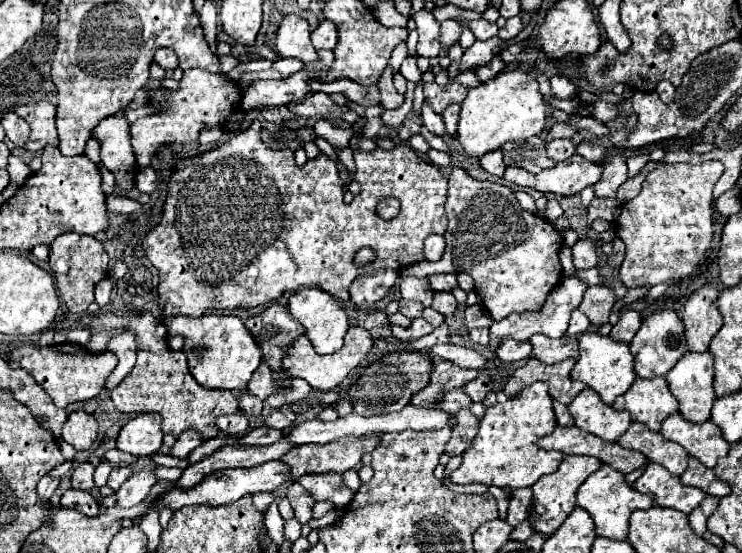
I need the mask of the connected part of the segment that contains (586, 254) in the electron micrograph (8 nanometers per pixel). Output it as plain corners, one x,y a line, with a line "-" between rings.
582,237
574,247
572,247
572,257
576,269
590,269
598,265
598,251
596,251
596,241
590,237

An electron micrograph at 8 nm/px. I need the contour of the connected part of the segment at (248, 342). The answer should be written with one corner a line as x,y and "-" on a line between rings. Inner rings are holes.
206,315
200,317
200,321
172,317
170,321
166,321
166,325
170,335
184,335
184,353
188,357
190,373
200,385
208,389
246,389
252,373
262,361
260,347
250,337
250,331
244,327
242,319
234,315

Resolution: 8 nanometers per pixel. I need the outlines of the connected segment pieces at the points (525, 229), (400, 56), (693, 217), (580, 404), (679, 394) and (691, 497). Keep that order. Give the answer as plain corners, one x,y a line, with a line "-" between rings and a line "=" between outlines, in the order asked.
456,167
448,179
448,231
446,249
438,263
414,263
402,269
404,277
430,277
434,273
468,273
474,279
474,289
494,321
510,313
538,311
546,297
560,285
558,251
562,235
554,225
520,207
510,187
476,181
464,169
=
400,43
400,45
394,49
392,57
390,57
390,65
388,65
388,67
392,69
392,73
398,73
398,71
400,71
400,65
402,65
404,57
406,57
406,43
=
704,161
698,165
688,163
674,163
674,165
658,165
654,171
646,175
642,181
642,191
638,197
622,205
622,215
618,217
618,235
626,243
626,257
622,263
622,281
630,287
642,287
642,285
658,285
666,283
668,279
680,281
688,277
698,261
704,257
712,235
712,189
714,183
722,177
724,165
720,161
=
584,389
568,405
568,411
578,429
604,441
616,441
632,423
626,411
614,411
592,389
=
686,353
666,375
670,393
680,403
680,413
690,423
710,419
710,409
716,399
712,389
712,357
706,353
=
654,463
646,467
642,477
632,487
640,493
654,495
656,505
676,509
686,515
692,513
706,497
706,493
702,493
700,489
690,489
682,485
678,477
674,477
672,473
666,473
662,465
654,465

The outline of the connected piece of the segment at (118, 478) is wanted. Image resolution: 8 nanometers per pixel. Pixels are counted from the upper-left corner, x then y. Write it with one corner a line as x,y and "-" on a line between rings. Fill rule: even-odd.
128,465
114,467
112,473
110,473
110,477
108,477
108,485
110,485
110,489
112,489
112,491
118,491
120,485
122,485
130,475
132,475
132,467
128,467

